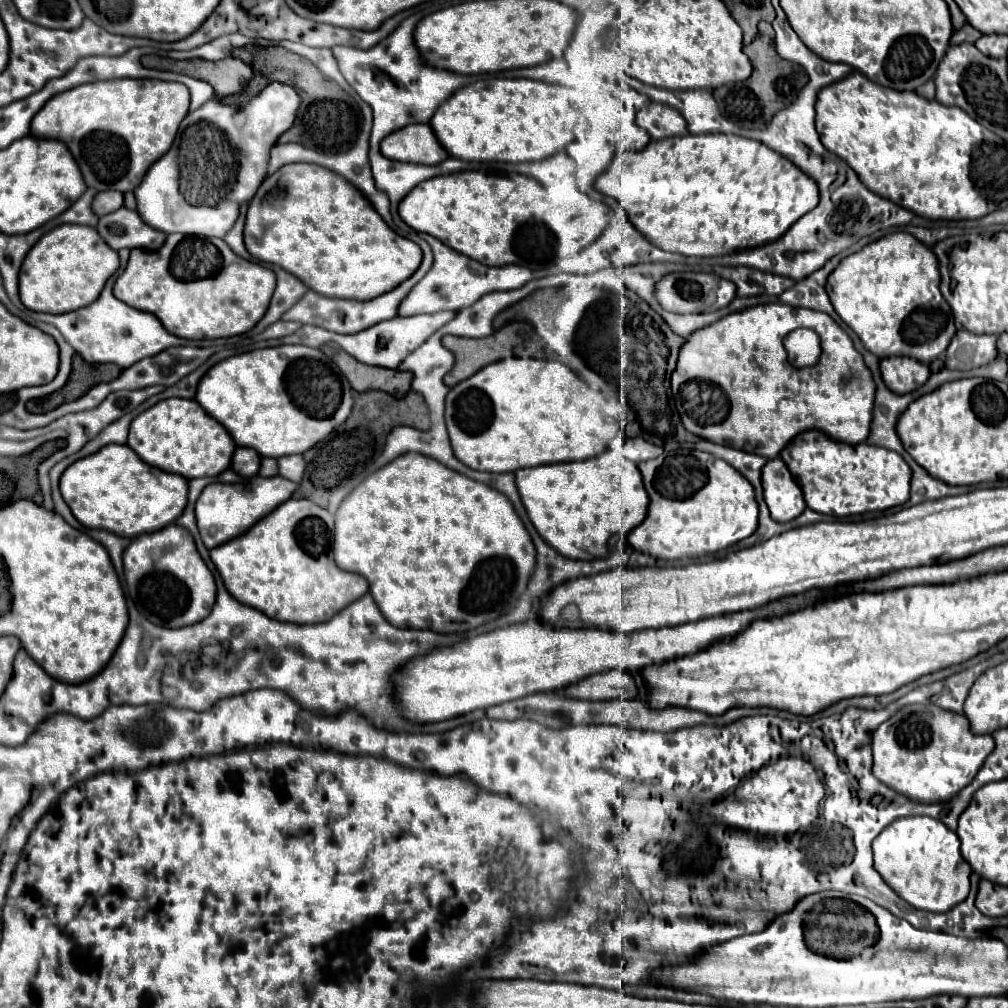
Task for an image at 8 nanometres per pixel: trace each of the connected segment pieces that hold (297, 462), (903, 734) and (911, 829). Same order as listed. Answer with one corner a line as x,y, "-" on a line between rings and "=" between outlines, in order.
283,456
279,458
279,474
283,478
291,478
291,482
301,482
305,474
305,460
303,456
=
913,704
901,708
873,732
873,774
913,802
947,802
975,778
993,748
993,738
975,736
965,716
931,704
=
899,818
873,842
875,870
913,908
947,912
969,894
971,866
959,852
959,838
935,818

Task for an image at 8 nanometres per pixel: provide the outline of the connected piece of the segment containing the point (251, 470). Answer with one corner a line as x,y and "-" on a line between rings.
237,448
233,454
233,464
231,468
241,474
241,476
255,476
261,466
261,456
253,448

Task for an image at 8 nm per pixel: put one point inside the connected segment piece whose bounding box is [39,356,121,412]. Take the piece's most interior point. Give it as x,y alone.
84,376

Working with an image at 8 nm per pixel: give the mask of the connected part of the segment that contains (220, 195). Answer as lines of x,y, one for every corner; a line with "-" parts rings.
271,82
257,98
253,98
249,104
241,108
225,106
219,102
217,96
213,96
199,110
189,112
179,126
171,150
149,168
143,182
135,190
137,212
143,218
143,222
147,222
151,228
163,230
165,234
181,232
223,238
227,230
231,230
231,226
235,224
235,218
239,216
239,206
251,200
261,182
265,180
269,150
275,146
277,138
293,126
299,104
301,98
293,86
287,86
283,82

